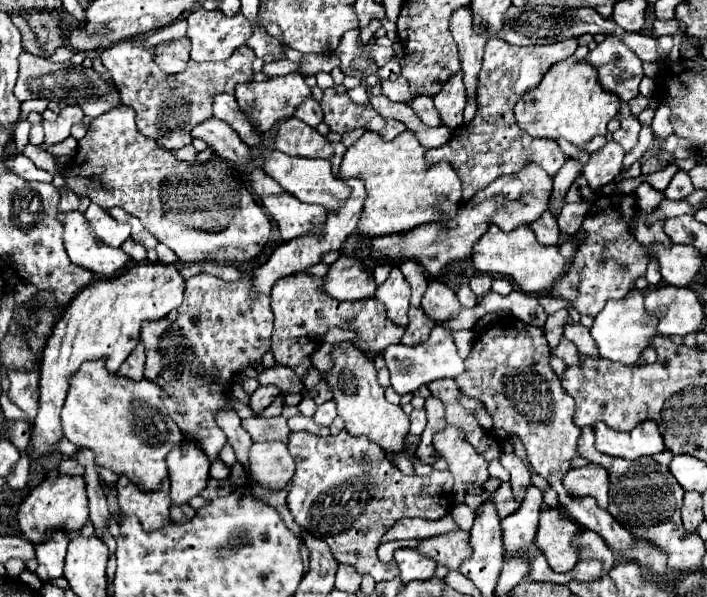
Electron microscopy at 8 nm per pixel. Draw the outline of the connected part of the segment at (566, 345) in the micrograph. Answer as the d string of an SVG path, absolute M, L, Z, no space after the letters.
M562 338L556 348L552 348L552 354L558 356L558 358L562 358L562 360L564 360L566 364L570 364L570 366L580 360L576 346L574 346L570 340L566 340L566 338Z

